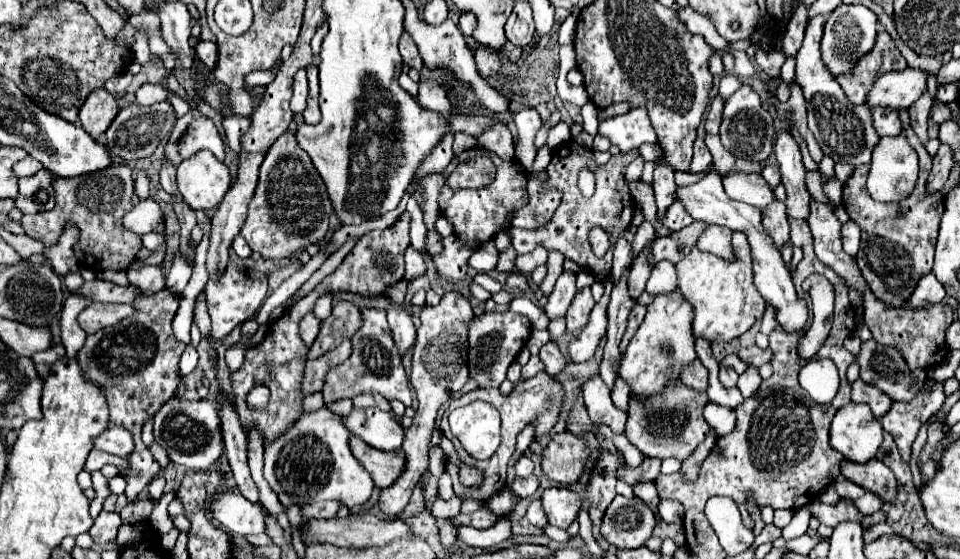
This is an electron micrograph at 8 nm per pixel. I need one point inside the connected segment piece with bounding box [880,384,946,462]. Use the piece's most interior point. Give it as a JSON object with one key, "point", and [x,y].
{"point":[904,420]}

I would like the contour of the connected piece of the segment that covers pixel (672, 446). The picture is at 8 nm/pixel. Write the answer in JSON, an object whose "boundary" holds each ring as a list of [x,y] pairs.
{"boundary":[[[678,384],[676,388],[664,390],[658,398],[652,400],[636,400],[630,396],[630,410],[628,410],[628,422],[626,422],[626,438],[646,456],[656,458],[688,458],[700,442],[704,442],[710,426],[706,424],[702,416],[702,408],[706,406],[708,396],[704,392],[688,390],[688,386]]]}

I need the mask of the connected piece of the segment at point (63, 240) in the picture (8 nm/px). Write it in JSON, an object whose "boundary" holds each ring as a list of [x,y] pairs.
{"boundary":[[[68,222],[58,244],[46,246],[46,250],[44,250],[44,256],[50,260],[50,266],[60,276],[70,274],[70,272],[78,272],[78,260],[72,252],[74,242],[78,242],[78,228],[70,226],[70,222]]]}

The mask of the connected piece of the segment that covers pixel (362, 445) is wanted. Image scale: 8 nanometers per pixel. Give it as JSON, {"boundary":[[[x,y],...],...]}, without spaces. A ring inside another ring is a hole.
{"boundary":[[[350,436],[350,448],[378,488],[392,486],[394,478],[398,478],[398,474],[402,474],[402,470],[406,468],[406,454],[402,454],[402,450],[396,452],[374,450],[358,436]]]}

